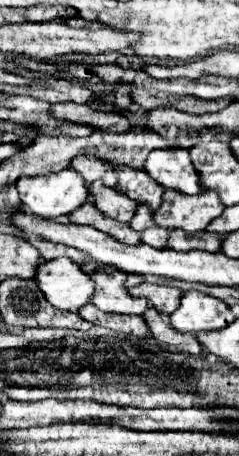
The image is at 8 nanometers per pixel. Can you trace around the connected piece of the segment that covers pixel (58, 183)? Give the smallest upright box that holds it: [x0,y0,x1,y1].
[16,168,88,218]

